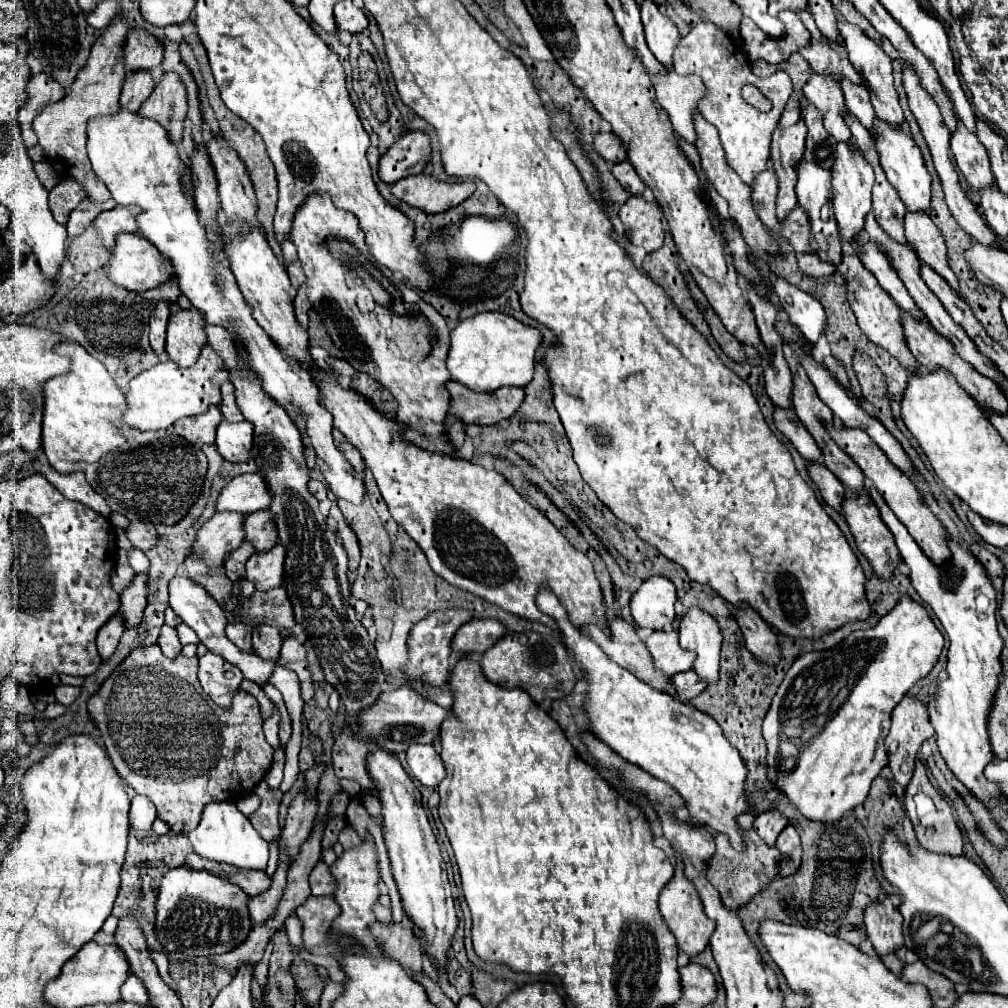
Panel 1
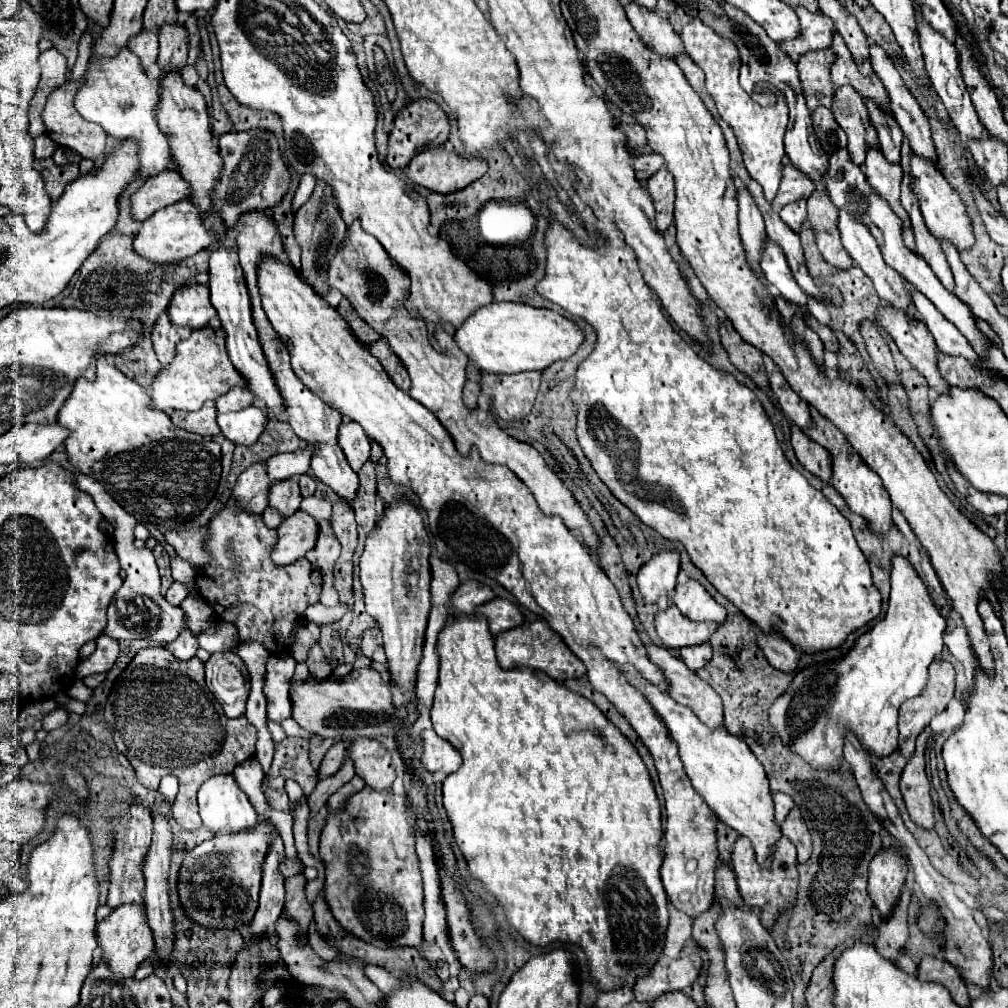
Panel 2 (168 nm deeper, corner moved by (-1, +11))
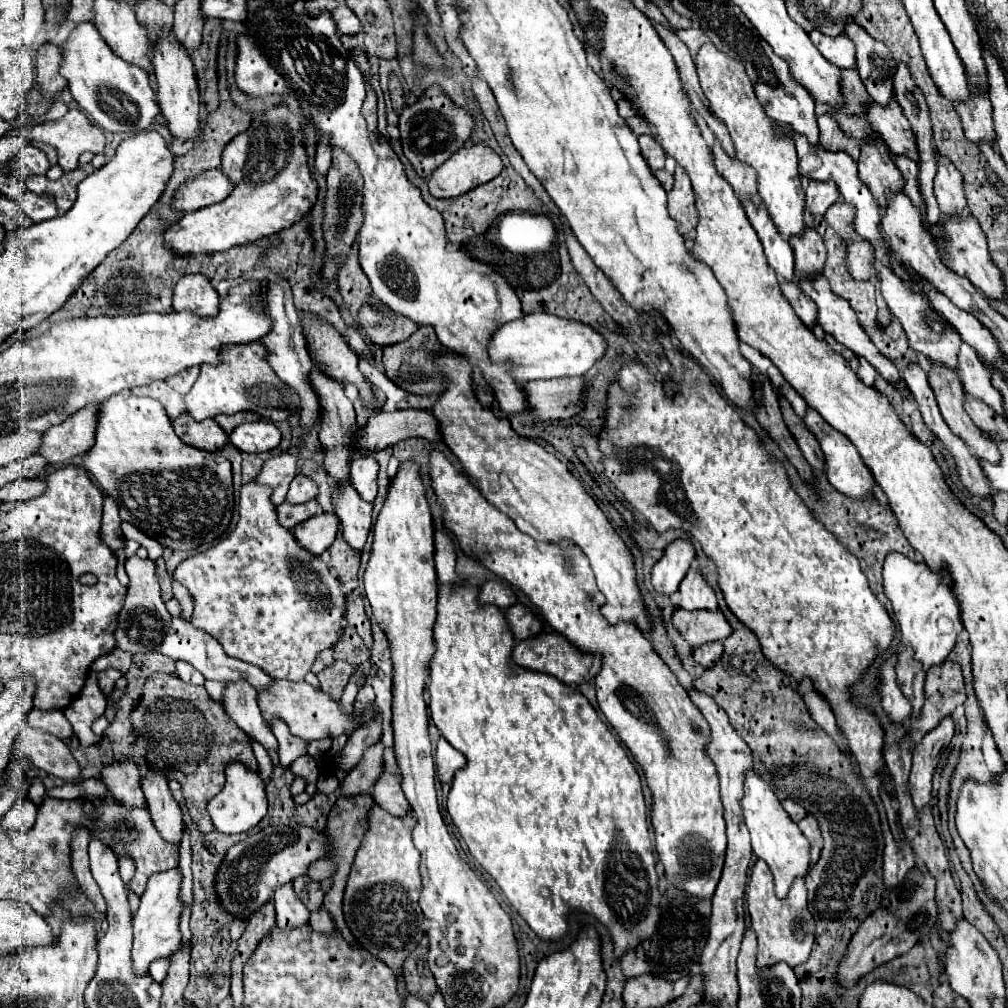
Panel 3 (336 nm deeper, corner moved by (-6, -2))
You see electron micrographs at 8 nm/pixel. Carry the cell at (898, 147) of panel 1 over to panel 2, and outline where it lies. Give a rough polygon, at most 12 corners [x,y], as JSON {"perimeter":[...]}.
{"perimeter":[[912,156],[912,190],[930,234],[968,250],[966,204],[934,164]]}

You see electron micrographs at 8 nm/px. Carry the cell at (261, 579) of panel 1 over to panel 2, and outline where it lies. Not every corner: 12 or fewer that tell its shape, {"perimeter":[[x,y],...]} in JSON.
{"perimeter":[[296,510],[278,526],[272,562],[292,564],[316,544],[320,528]]}

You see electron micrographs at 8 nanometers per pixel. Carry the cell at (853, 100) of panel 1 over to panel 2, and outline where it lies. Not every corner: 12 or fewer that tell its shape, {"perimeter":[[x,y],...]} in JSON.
{"perimeter":[[864,100],[882,154],[900,162],[902,130],[874,102]]}

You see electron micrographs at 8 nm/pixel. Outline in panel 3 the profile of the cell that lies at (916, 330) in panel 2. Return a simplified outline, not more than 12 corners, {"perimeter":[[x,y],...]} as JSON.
{"perimeter":[[931,365],[929,385],[941,415],[979,459],[999,451],[963,411],[963,385],[955,371]]}

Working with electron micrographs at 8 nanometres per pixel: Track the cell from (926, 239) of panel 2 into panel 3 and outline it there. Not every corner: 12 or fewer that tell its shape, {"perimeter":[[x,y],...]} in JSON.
{"perimeter":[[909,69],[895,73],[895,101],[919,151],[919,193],[931,233],[941,217],[933,195],[935,155],[929,109]]}

